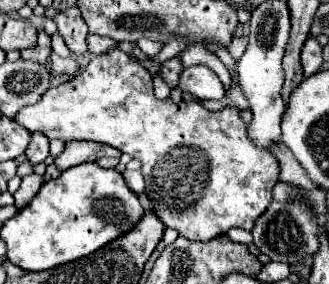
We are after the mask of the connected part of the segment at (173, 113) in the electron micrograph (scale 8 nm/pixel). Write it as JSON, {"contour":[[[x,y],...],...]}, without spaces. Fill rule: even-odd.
{"contour":[[[112,49],[92,57],[76,77],[60,85],[52,85],[36,105],[20,109],[16,121],[30,133],[42,131],[48,139],[98,141],[140,159],[152,213],[164,223],[164,227],[172,227],[192,241],[210,241],[212,237],[226,233],[230,227],[250,231],[254,221],[272,203],[272,189],[280,175],[276,157],[256,149],[248,141],[246,123],[240,119],[238,109],[224,107],[220,111],[208,111],[196,101],[174,103],[172,99],[156,99],[152,73],[122,49]]]}

